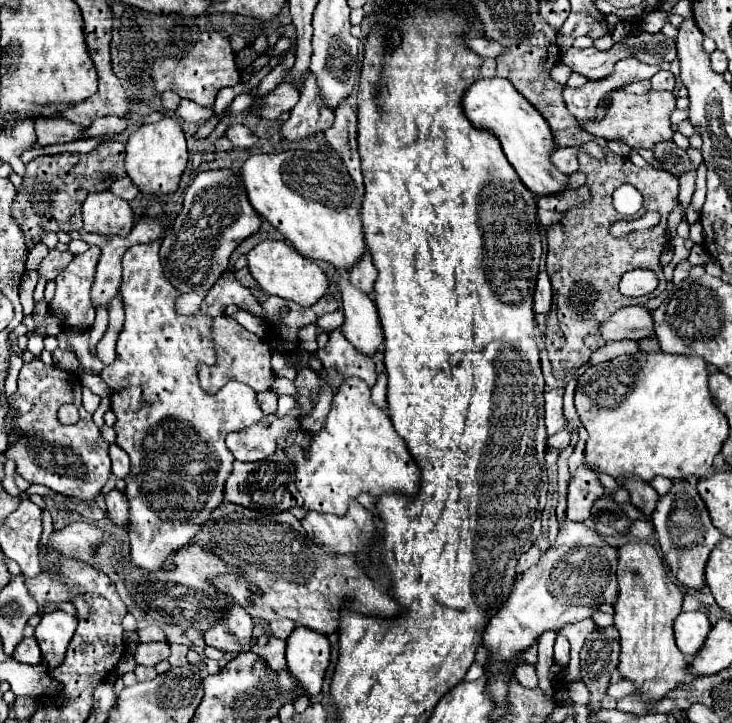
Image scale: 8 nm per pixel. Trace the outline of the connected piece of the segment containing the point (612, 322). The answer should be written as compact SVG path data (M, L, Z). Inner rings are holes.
M632 305L616 311L608 321L604 321L600 325L600 333L604 339L640 341L654 335L654 321L646 307Z

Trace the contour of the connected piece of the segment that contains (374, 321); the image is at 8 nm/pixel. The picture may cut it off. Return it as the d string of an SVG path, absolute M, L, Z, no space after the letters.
M336 271L334 283L342 293L342 305L346 311L346 321L342 325L344 337L358 353L374 357L374 353L384 345L384 333L374 301L350 285L348 271Z

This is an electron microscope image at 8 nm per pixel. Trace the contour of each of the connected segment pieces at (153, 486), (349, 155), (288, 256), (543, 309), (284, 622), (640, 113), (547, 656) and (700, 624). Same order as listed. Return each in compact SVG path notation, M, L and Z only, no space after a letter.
M160 241L134 245L122 259L124 275L120 295L124 299L126 321L118 335L116 361L104 365L100 373L110 387L110 409L116 415L116 445L130 455L132 467L126 477L126 497L130 501L130 557L144 571L156 571L172 549L182 549L200 531L200 525L212 519L212 511L224 503L224 485L234 463L234 455L224 443L226 435L246 429L264 417L256 403L256 391L244 383L228 381L214 395L202 391L198 367L216 363L210 333L212 319L200 313L192 317L176 313L180 291L164 279L158 249Z
M344 99L336 107L336 119L334 125L324 133L328 137L328 143L338 151L344 165L348 167L348 173L352 177L358 193L363 195L365 186L361 171L360 155L356 147L356 113L348 99Z
M262 241L256 245L248 255L248 267L260 289L268 295L276 295L288 301L294 301L302 307L312 307L326 291L328 291L328 277L318 267L316 261L302 257L294 247L284 241Z
M546 271L538 273L538 283L534 291L534 313L548 313L552 305L552 287Z
M280 619L280 621L272 621L272 637L278 639L288 639L288 635L294 631L294 623L290 619Z
M614 91L614 103L610 105L606 117L602 121L594 123L582 123L582 127L602 139L618 139L624 141L626 145L638 149L652 149L652 145L660 141L670 141L672 139L672 129L670 129L670 115L676 109L676 97L668 91L648 91L644 95L632 95L624 91Z
M546 631L538 640L538 661L536 665L536 674L539 681L539 687L544 691L549 699L554 696L554 687L549 680L549 670L554 663L553 648L557 633Z
M692 611L692 613L680 613L674 619L674 635L676 635L676 645L678 649L692 657L702 645L706 635L710 633L710 621L706 613L702 611Z

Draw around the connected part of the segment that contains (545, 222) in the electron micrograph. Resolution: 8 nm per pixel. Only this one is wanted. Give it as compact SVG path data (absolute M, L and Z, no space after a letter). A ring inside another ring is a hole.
M540 209L538 211L538 219L540 219L540 223L542 223L542 227L546 229L546 227L550 227L550 225L556 225L556 223L560 223L562 221L562 213L558 213L558 211L544 211L544 209Z

